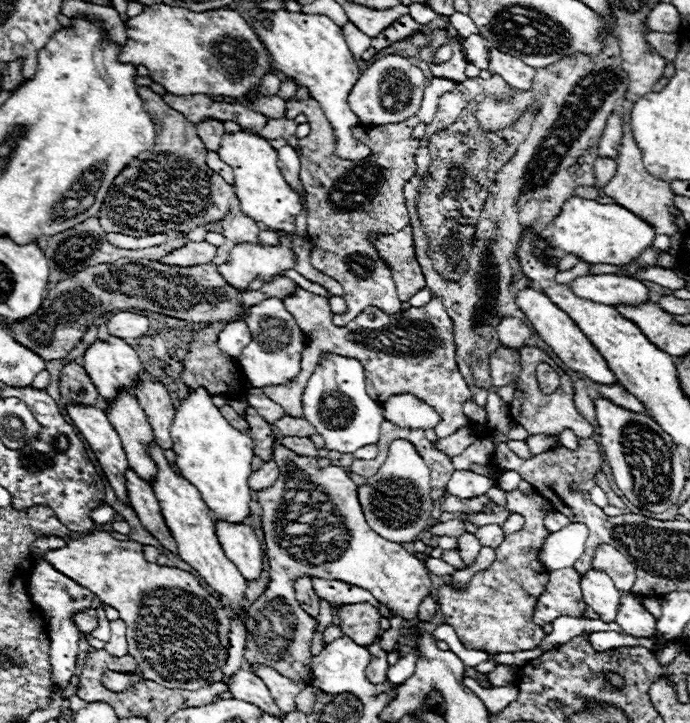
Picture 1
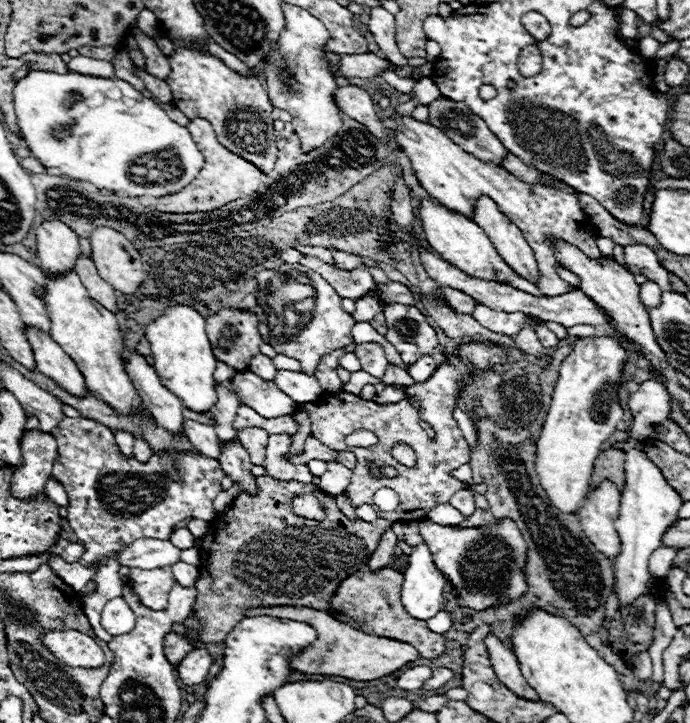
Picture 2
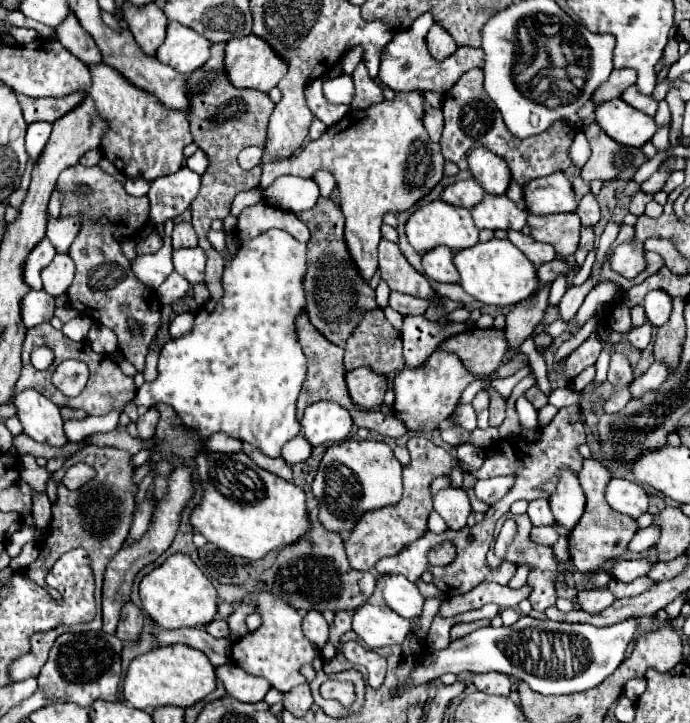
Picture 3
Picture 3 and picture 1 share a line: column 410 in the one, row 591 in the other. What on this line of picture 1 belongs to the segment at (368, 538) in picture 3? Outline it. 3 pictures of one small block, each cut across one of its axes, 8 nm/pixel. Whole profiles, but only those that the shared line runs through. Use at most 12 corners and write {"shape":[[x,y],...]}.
{"shape":[[520,490],[506,508],[522,530],[500,544],[500,590],[486,576],[438,588],[464,648],[532,650],[548,570],[538,552],[548,502]]}

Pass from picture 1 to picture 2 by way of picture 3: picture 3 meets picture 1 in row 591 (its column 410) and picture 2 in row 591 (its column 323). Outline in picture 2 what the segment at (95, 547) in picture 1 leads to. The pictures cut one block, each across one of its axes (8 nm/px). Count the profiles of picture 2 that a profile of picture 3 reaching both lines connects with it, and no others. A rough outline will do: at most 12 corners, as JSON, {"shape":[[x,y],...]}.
{"shape":[[170,566],[130,570],[140,602],[164,610],[174,586]]}

